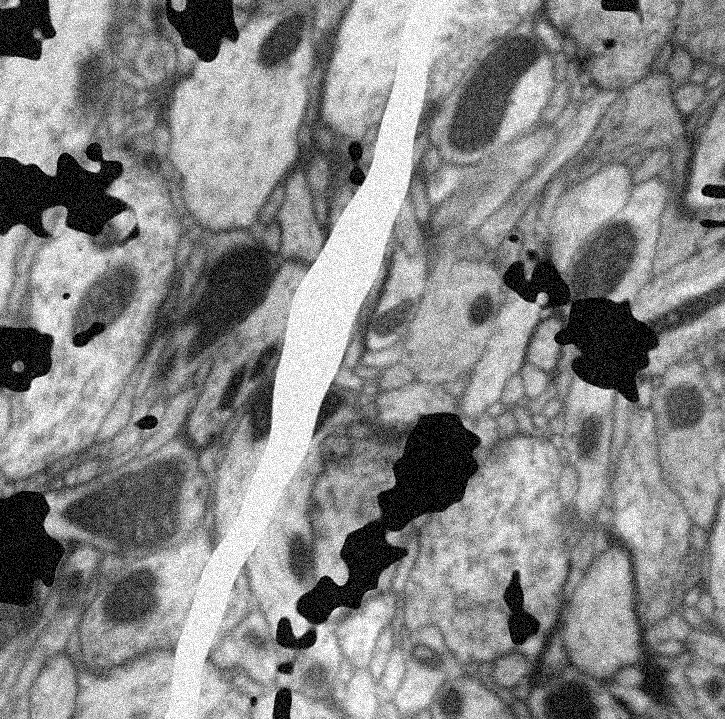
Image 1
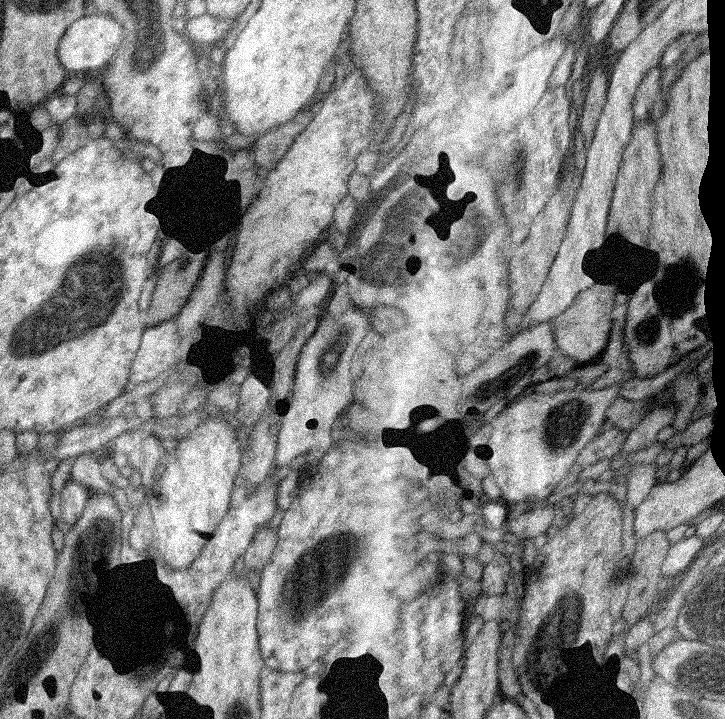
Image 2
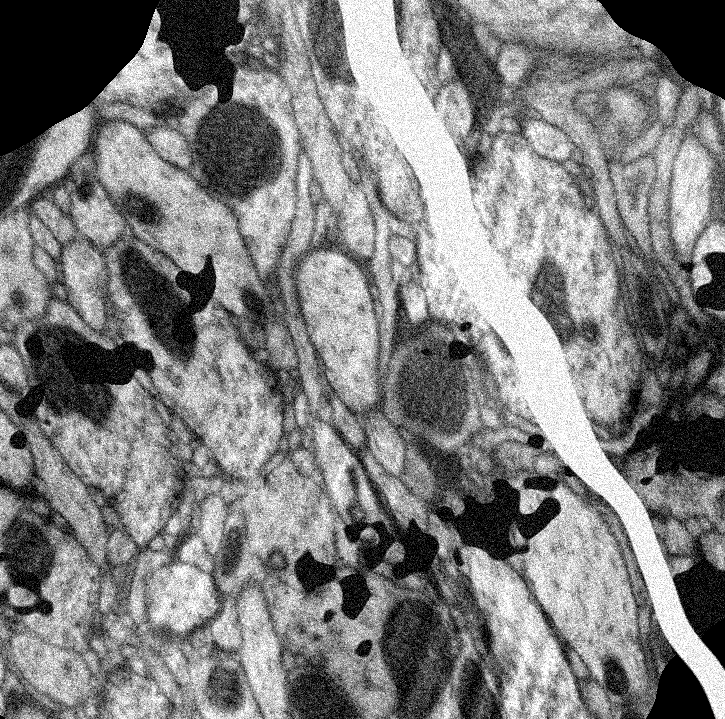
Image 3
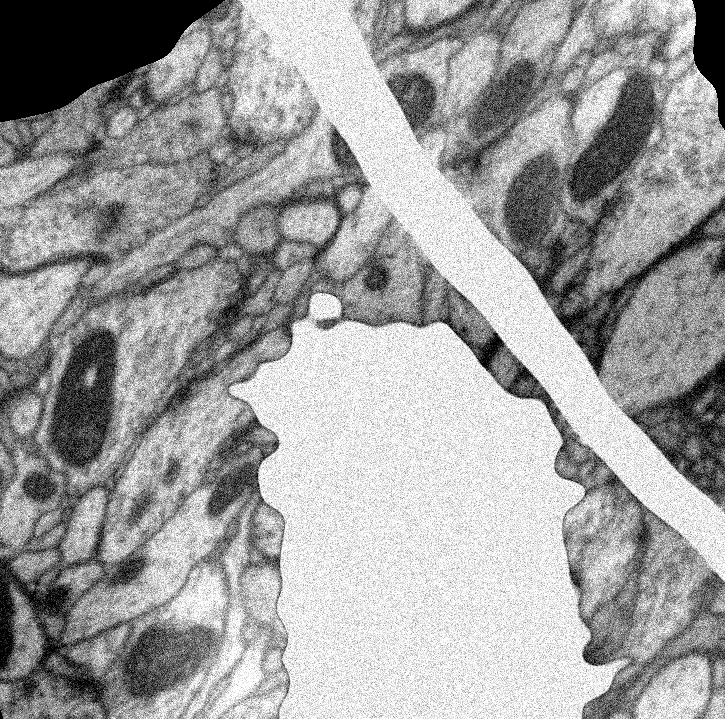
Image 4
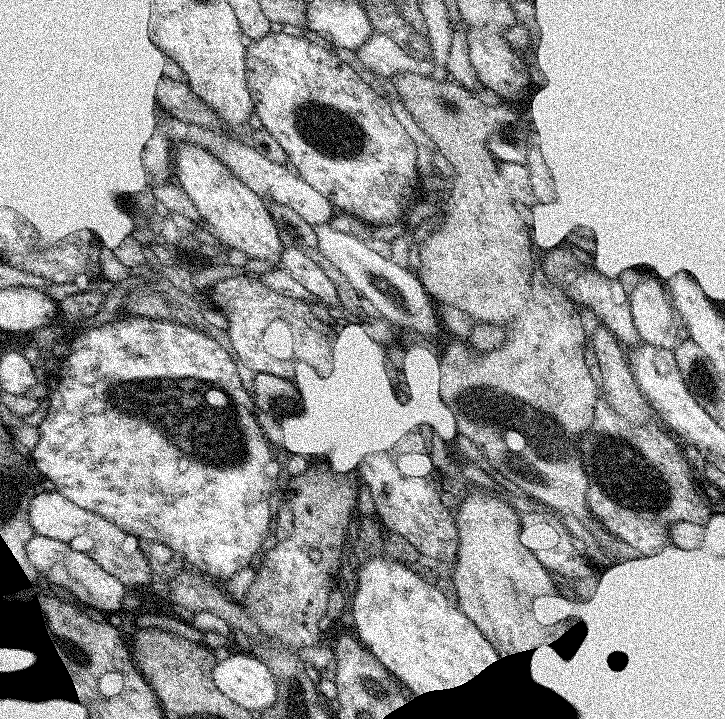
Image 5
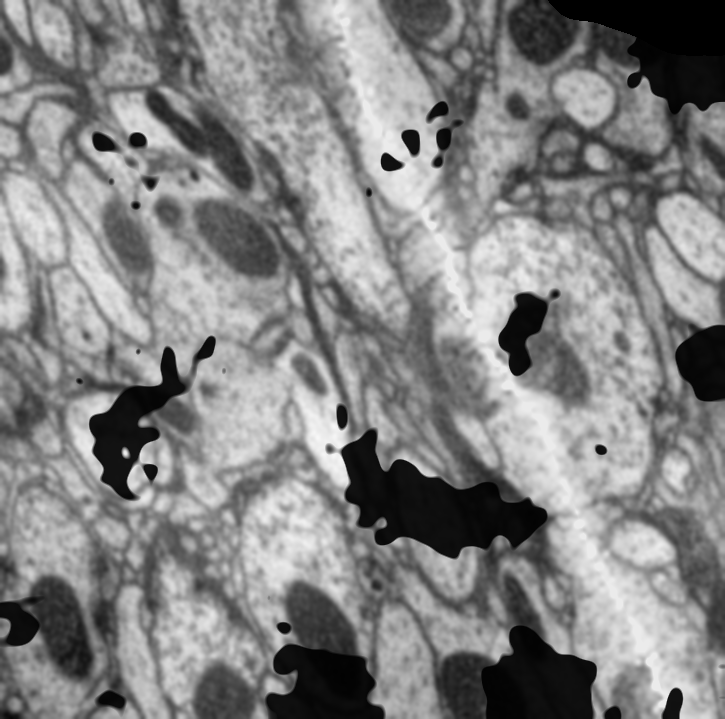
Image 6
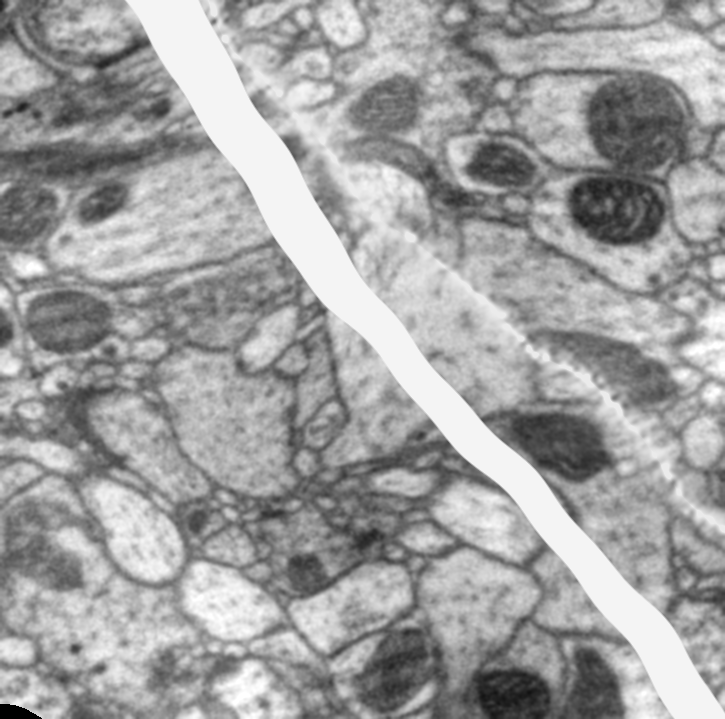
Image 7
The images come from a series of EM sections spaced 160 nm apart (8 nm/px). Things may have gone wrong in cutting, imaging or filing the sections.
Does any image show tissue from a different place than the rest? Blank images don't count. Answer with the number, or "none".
7

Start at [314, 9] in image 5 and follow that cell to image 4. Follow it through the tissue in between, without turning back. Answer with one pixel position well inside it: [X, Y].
[85, 524]

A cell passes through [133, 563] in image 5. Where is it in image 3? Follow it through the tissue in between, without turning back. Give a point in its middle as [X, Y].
[693, 171]

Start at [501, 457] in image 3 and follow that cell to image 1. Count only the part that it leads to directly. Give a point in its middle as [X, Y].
[242, 271]

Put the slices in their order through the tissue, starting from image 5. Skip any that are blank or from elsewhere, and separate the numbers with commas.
5, 2, 6, 3, 4, 1

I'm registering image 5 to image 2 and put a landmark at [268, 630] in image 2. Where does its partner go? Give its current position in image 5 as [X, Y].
[257, 81]

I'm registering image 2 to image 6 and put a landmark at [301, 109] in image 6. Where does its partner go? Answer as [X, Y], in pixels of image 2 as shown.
[377, 68]

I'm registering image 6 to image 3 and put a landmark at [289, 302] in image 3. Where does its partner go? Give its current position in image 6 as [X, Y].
[411, 558]

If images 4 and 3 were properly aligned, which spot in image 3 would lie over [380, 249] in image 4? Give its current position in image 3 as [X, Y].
[281, 595]

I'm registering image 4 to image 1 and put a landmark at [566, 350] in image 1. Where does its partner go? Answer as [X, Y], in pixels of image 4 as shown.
[309, 201]

